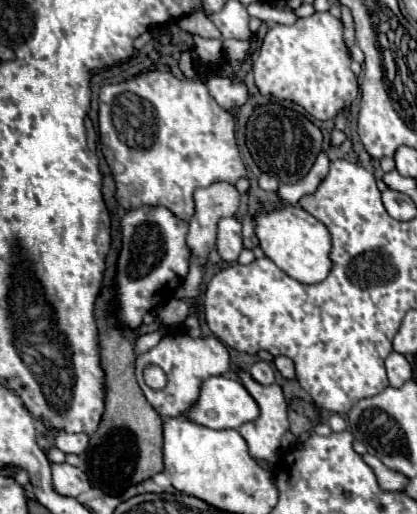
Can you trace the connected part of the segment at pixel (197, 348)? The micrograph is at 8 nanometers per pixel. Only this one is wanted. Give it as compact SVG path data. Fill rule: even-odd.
M171 331L167 333L153 349L149 349L147 353L139 353L137 355L137 363L135 363L135 375L137 381L147 397L147 401L155 407L155 411L165 419L165 417L179 417L183 415L197 399L199 395L199 387L201 383L211 377L211 375L223 375L229 369L229 353L225 349L225 345L217 339L217 337L199 337L199 339L191 339L187 333L177 333ZM149 365L157 365L165 371L167 375L167 385L161 391L155 391L151 387L145 385L143 379L143 369Z

